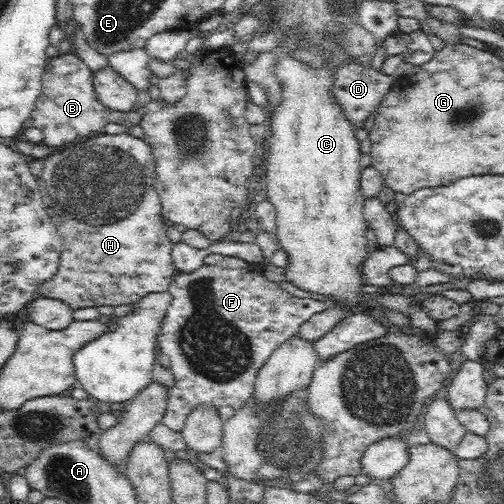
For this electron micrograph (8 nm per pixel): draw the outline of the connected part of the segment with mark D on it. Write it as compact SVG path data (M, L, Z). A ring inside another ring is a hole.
M348 60L348 62L340 64L338 70L334 72L335 84L331 96L337 104L340 104L344 115L350 120L353 128L360 128L389 94L395 80L394 75L387 75L382 71L376 71L371 66L363 66L355 60Z

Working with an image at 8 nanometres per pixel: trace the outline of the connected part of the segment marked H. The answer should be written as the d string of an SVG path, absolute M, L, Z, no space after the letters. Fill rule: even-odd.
M128 132L90 136L64 152L48 155L44 160L42 178L44 181L37 180L42 203L54 209L51 220L60 232L64 246L58 274L40 285L38 296L60 298L76 310L134 304L151 292L168 290L178 271L171 257L173 243L167 236L172 224L161 216L161 200L154 188L155 157L144 139Z

